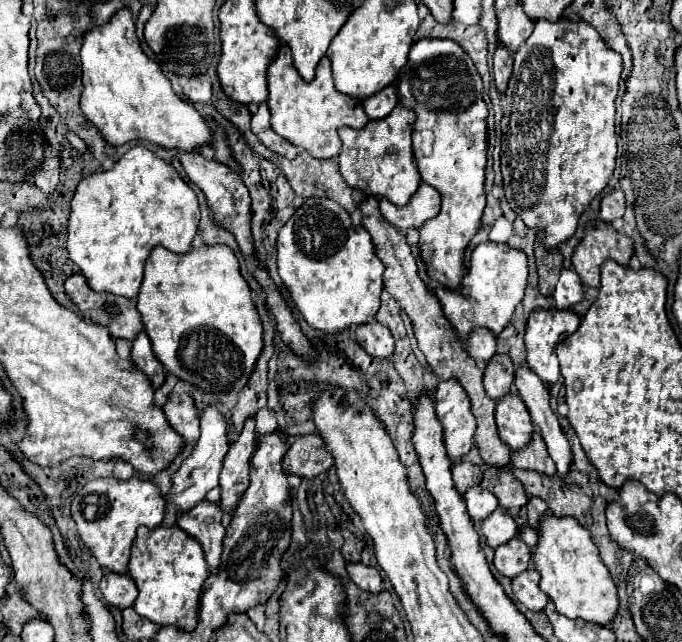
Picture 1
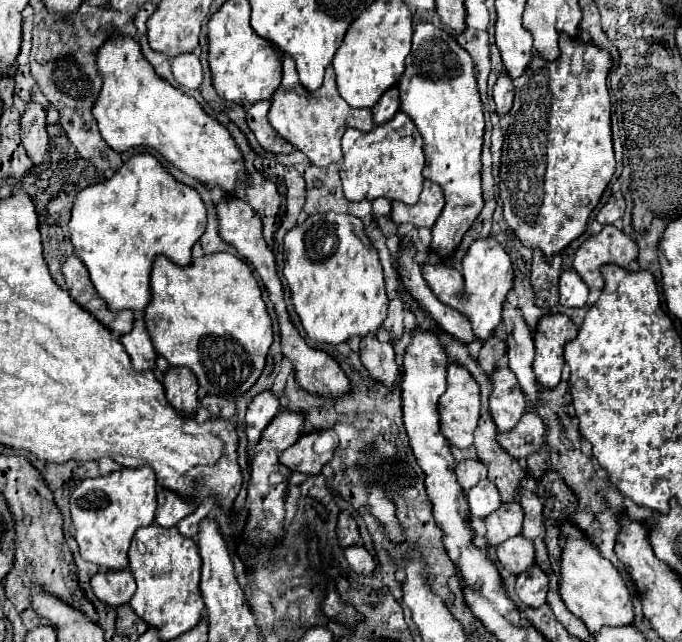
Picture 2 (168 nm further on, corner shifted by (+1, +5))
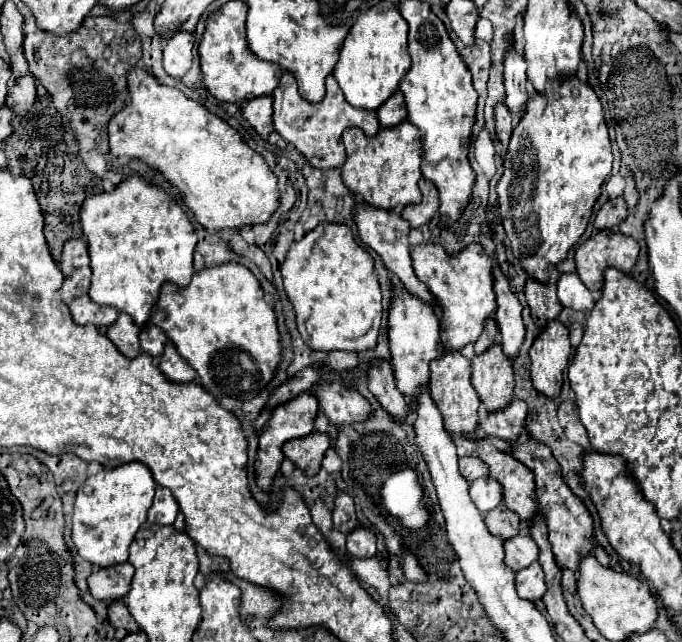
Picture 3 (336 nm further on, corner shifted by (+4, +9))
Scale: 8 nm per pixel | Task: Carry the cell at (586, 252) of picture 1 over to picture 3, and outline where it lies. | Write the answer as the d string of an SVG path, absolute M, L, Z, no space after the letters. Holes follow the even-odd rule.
M608 229L598 231L576 249L578 277L590 291L598 291L604 285L606 267L616 267L628 275L636 263L636 257L636 239Z

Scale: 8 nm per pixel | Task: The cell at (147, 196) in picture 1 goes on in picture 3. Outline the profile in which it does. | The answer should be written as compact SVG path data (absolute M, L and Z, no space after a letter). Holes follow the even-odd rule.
M130 177L110 193L98 193L88 197L82 205L80 221L86 241L90 239L90 261L92 261L90 297L98 305L118 307L120 311L128 313L136 325L144 325L150 319L152 307L158 301L162 283L174 283L180 289L184 289L190 283L194 275L192 253L196 247L196 233L182 207L176 205L176 201L162 189L146 183L140 177Z

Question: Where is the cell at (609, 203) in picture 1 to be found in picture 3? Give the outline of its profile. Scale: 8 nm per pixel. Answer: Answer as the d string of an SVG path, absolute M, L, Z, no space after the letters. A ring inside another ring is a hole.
M622 197L618 199L608 199L604 203L604 207L598 211L594 227L596 229L612 229L616 225L620 225L624 219L628 217L628 207L626 201Z

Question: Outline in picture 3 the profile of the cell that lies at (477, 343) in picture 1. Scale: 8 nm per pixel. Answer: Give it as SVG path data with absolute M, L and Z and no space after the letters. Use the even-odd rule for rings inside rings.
M356 205L356 207L352 209L352 215L354 215L356 227L358 227L360 239L362 239L372 251L376 251L376 253L382 257L384 265L400 279L400 283L404 285L404 289L408 289L408 291L410 291L412 295L416 295L418 299L434 305L436 313L440 315L436 299L430 295L428 287L422 285L422 283L418 281L418 277L414 275L412 259L410 259L410 251L408 251L410 245L408 245L408 237L406 237L408 231L410 231L410 225L408 225L398 213L392 213L392 211L386 211L386 209L376 209L376 207L370 207L370 205L360 205L360 207Z

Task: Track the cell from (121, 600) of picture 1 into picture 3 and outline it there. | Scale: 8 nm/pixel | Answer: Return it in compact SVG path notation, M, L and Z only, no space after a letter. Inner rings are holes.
M128 561L120 563L120 565L98 569L88 577L90 593L92 593L92 597L102 599L102 601L122 599L130 591L132 575L134 575L134 565Z

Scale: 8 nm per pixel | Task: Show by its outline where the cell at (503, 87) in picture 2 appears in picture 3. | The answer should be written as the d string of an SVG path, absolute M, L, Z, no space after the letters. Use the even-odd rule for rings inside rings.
M500 103L494 109L494 117L496 117L496 135L498 135L500 143L506 149L508 147L508 141L510 141L510 135L512 135L512 115L506 111L504 103Z

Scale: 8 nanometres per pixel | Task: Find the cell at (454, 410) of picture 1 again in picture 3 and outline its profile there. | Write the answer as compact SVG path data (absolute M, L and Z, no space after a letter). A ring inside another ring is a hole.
M460 351L446 353L432 363L432 367L430 367L430 395L444 417L446 431L464 435L464 437L476 433L480 397L470 383L470 361Z

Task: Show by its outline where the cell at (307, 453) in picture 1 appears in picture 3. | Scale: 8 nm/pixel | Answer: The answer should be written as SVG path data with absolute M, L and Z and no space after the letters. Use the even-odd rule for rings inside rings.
M314 431L308 437L286 441L282 451L296 467L304 471L304 475L312 477L320 471L320 465L322 465L322 459L328 447L330 447L328 435Z

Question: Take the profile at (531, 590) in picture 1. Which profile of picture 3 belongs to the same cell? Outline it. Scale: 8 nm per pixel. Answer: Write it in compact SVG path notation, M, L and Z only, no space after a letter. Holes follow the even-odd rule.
M532 563L530 567L516 573L516 591L520 599L538 601L546 593L546 581L542 567L538 563Z

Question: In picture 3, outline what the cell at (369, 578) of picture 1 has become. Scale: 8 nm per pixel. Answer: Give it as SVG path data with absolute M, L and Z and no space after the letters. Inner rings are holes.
M356 527L346 537L346 551L350 557L374 557L376 555L376 533L366 527Z

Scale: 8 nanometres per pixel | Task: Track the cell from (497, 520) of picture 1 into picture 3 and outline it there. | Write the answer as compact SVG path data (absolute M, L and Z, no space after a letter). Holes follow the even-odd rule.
M500 503L494 511L490 511L484 521L486 521L490 533L504 541L520 533L520 517L514 511L510 511L504 503Z

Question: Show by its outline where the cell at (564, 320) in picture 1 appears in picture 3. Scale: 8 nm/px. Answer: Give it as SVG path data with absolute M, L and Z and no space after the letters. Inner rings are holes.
M556 319L548 323L530 347L530 377L536 391L556 399L562 389L562 373L568 365L572 347L568 329Z

